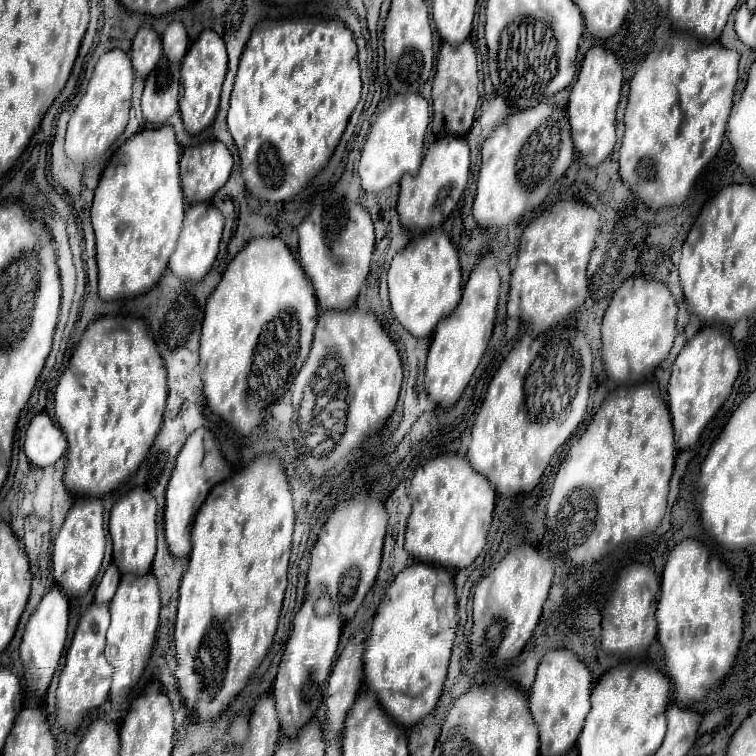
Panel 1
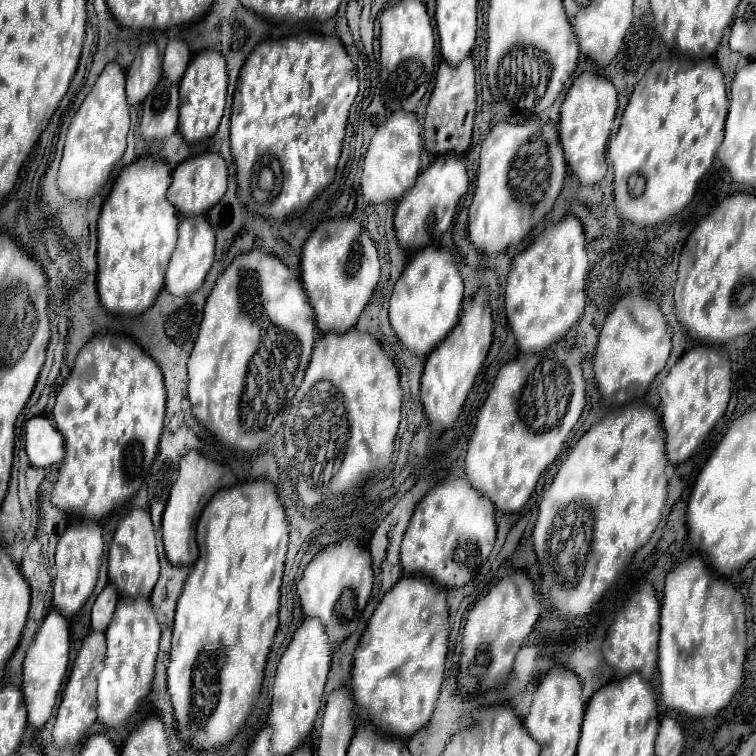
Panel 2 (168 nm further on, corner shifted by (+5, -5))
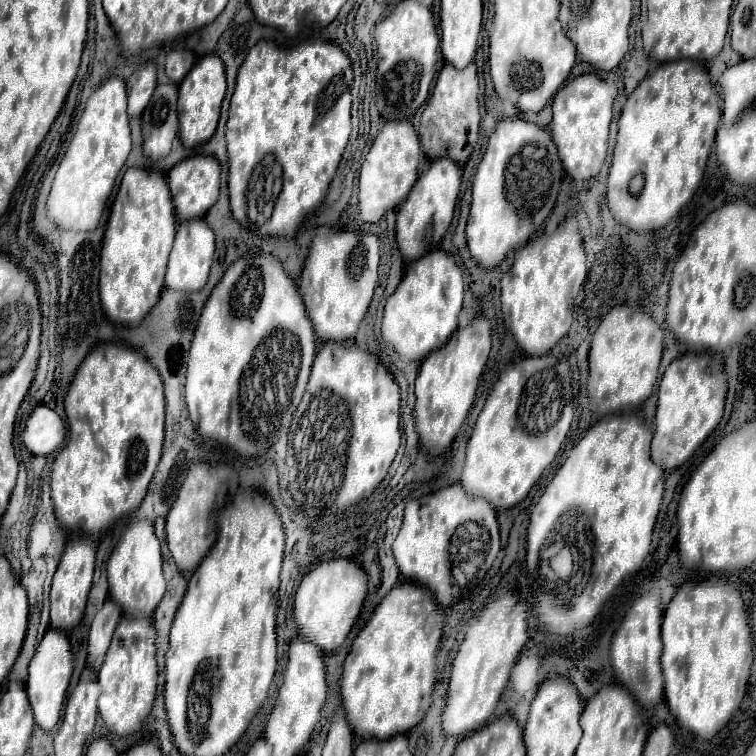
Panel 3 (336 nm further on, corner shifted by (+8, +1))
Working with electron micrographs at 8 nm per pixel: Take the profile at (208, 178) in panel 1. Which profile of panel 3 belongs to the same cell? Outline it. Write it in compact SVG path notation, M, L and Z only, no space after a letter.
M194 155L176 163L168 173L168 187L172 193L172 203L180 221L190 221L194 217L204 217L208 209L218 201L220 195L220 165L212 155Z

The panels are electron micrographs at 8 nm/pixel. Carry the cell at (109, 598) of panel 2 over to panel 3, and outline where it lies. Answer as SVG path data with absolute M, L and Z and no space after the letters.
M108 599L104 607L96 613L88 635L88 667L92 671L98 671L102 667L102 661L106 659L106 649L110 647L120 617L122 609L112 599Z

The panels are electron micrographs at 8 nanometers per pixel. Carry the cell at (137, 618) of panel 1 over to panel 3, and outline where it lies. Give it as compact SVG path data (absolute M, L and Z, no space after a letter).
M124 615L114 631L106 661L98 673L98 683L102 687L98 699L98 711L106 727L120 737L140 731L144 719L152 711L156 699L156 685L158 685L154 641L156 641L156 631L150 619L130 619Z

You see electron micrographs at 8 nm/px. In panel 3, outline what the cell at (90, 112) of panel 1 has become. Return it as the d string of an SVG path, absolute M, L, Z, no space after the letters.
M110 77L88 99L78 129L48 195L48 219L64 231L94 231L112 195L116 177L130 153L130 127L126 113L126 83Z

